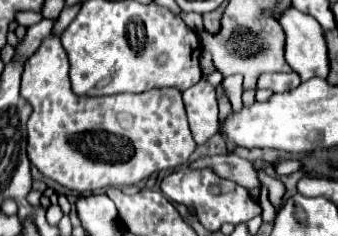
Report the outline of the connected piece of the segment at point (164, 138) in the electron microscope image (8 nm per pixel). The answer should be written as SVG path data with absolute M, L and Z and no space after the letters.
M59 37L41 43L39 51L25 63L21 79L21 95L31 103L33 113L27 121L27 155L45 177L57 181L69 191L89 193L107 187L137 185L153 173L181 167L195 151L195 141L189 131L181 93L175 89L155 89L145 93L119 93L109 97L79 97L71 91L67 53Z

